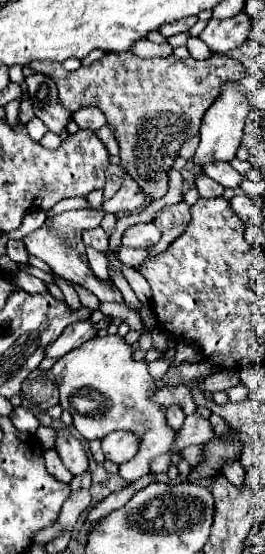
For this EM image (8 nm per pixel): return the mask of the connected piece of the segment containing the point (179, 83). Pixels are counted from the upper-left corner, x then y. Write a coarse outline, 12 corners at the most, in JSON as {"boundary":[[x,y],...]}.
{"boundary":[[108,52],[26,66],[76,112],[96,106],[152,200],[186,138],[248,76],[220,54]]}

